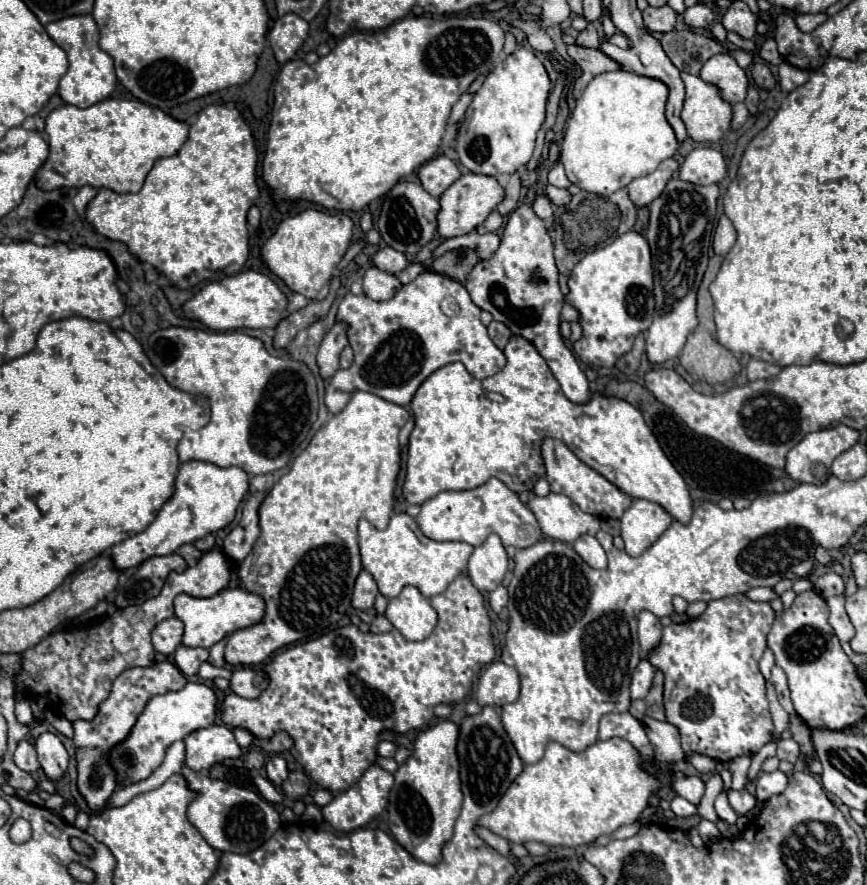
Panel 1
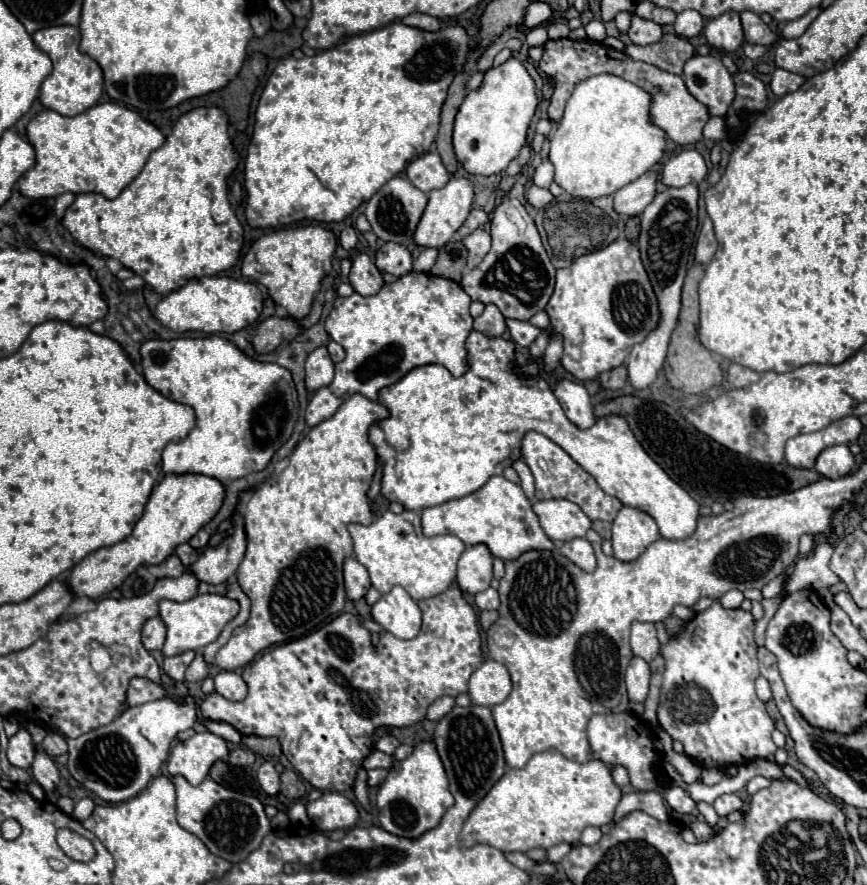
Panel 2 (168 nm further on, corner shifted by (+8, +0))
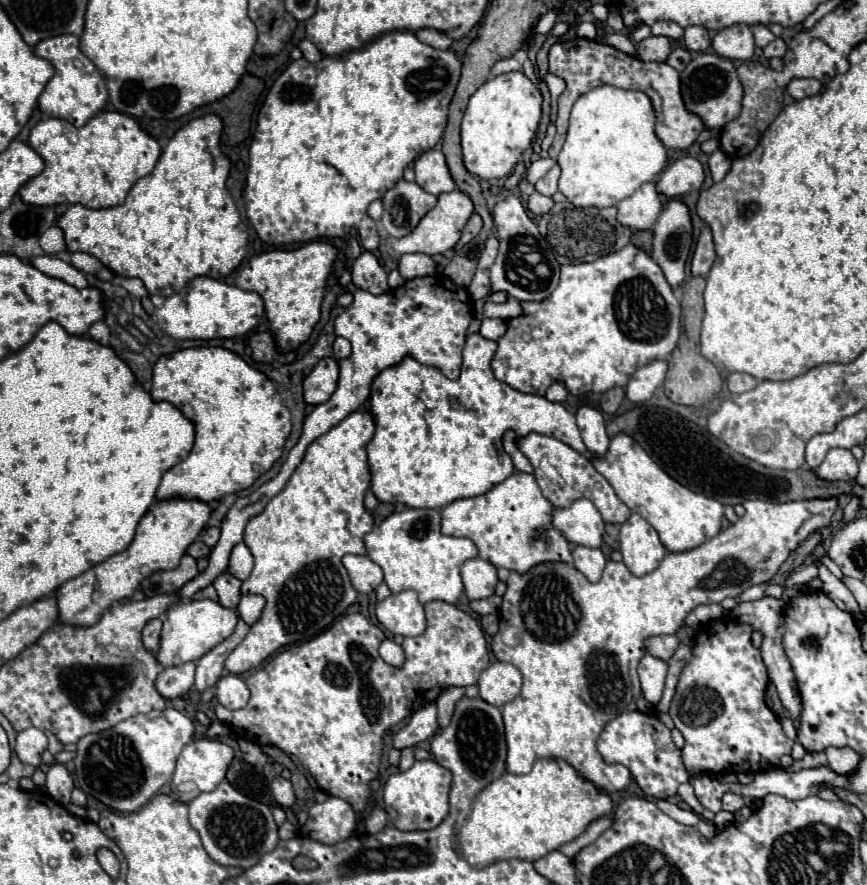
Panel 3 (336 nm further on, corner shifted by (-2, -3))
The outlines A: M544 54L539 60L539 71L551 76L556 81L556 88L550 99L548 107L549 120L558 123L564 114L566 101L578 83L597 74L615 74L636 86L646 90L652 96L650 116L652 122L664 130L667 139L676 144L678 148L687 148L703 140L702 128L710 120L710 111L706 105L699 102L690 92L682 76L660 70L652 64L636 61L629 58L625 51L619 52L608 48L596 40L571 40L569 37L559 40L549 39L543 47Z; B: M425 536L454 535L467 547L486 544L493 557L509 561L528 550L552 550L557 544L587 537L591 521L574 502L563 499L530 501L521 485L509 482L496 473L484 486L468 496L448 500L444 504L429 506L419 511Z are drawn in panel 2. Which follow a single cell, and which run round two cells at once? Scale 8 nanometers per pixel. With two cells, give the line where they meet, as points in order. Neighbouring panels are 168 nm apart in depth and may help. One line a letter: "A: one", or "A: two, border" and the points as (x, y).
A: one
B: two, border (533, 501), (531, 508), (538, 518), (539, 526), (556, 544)

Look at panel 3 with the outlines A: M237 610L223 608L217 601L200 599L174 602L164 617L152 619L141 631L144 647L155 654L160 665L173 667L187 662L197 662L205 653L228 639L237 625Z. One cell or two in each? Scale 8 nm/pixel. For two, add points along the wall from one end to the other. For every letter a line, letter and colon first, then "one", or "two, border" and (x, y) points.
A: two, border (163, 617), (159, 635), (156, 653)

